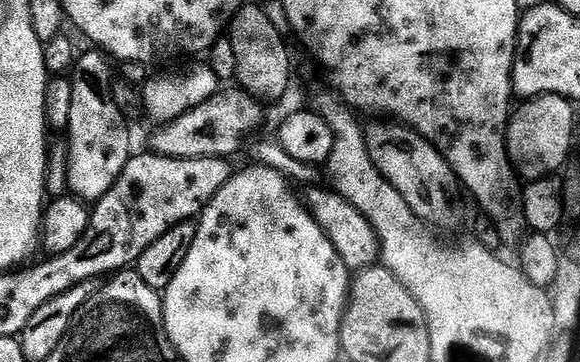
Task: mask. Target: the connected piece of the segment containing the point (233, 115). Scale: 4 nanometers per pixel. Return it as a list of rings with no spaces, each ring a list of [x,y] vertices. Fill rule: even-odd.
[[[240,89],[230,91],[227,95],[219,93],[193,107],[187,115],[179,115],[171,123],[159,126],[159,131],[150,139],[149,150],[153,154],[163,155],[169,159],[226,159],[237,151],[244,135],[257,129],[258,122],[262,119],[258,107],[260,107],[259,102]]]

